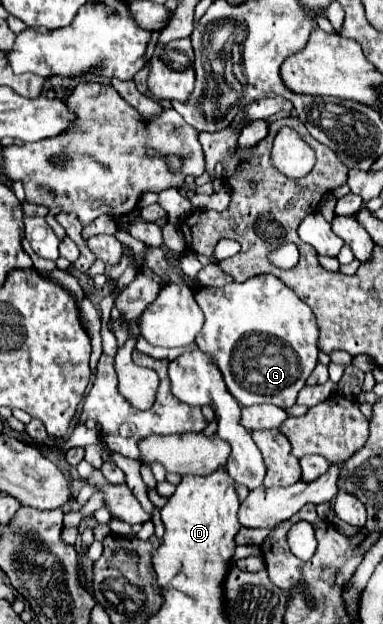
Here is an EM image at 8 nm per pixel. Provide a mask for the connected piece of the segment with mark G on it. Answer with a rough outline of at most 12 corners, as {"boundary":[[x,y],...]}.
{"boundary":[[283,281],[191,289],[243,407],[293,407],[319,327]]}

